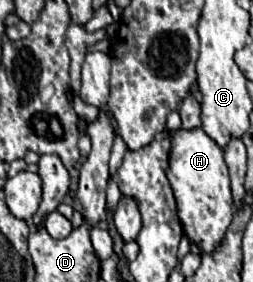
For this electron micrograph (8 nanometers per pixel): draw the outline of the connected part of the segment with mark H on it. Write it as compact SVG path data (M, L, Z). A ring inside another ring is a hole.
M201 128L175 130L171 138L167 178L175 192L177 212L185 236L191 242L195 242L201 248L201 252L215 250L233 218L231 184L221 146L213 138L207 138L207 134L203 134Z

